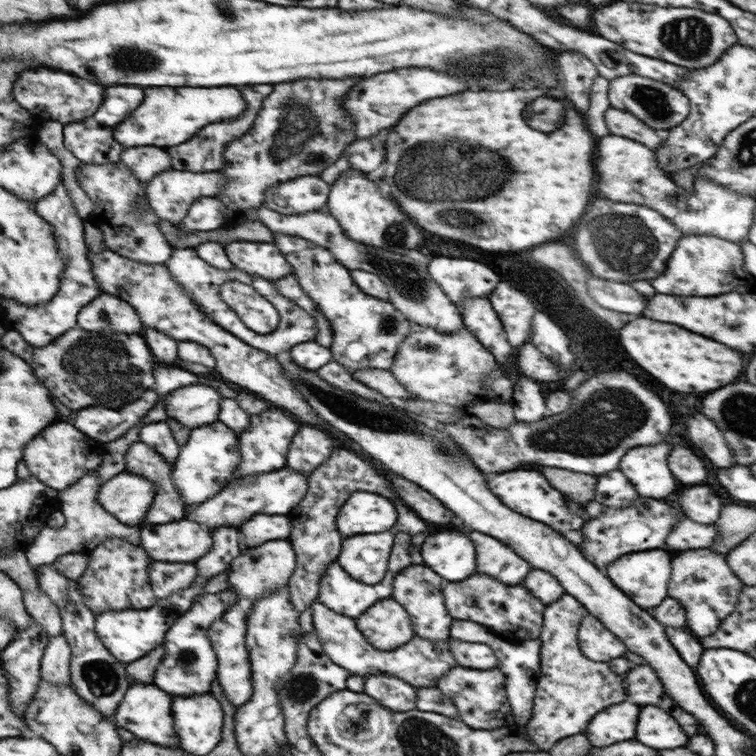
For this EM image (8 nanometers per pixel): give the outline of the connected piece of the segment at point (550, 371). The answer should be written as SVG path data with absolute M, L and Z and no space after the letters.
M530 342L517 349L518 366L522 370L522 375L534 381L554 382L557 380L564 381L571 374L558 371L554 364L551 364L546 356L542 355Z

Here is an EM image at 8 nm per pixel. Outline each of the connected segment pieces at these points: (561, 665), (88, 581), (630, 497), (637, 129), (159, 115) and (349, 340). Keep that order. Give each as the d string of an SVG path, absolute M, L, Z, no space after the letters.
M566 592L544 609L543 627L539 636L542 642L541 675L537 678L530 722L521 730L540 751L550 750L563 738L584 733L587 724L600 710L628 698L625 674L616 674L607 662L590 660L580 650L576 633L587 613L584 605Z
M118 537L106 539L96 550L88 553L88 568L79 578L84 603L94 614L112 609L144 609L156 604L158 598L150 585L152 557L146 549Z
M620 469L597 477L594 501L604 506L612 508L629 507L632 506L634 500L640 500L641 497L634 485L630 484L628 478L620 472Z
M608 108L606 110L606 124L608 124L610 134L638 141L653 151L656 151L656 148L660 148L664 144L664 133L656 129L652 130L642 120L636 118L636 116L630 116L628 112L620 112L616 108Z
M146 88L142 104L114 128L113 136L124 149L178 146L191 140L206 124L234 118L244 108L246 104L236 88Z
M280 232L273 233L272 243L293 266L292 275L298 279L302 290L328 317L334 331L334 341L329 347L333 360L350 372L366 371L368 368L392 369L400 344L407 340L412 330L412 322L389 300L380 300L362 292L352 280L349 268L342 266L330 250L316 246L314 242L310 244L300 236Z

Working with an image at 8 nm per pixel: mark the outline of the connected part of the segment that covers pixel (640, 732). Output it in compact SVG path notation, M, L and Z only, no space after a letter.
M650 704L640 708L635 738L657 751L678 748L678 746L686 747L689 740L682 732L680 724L668 712Z

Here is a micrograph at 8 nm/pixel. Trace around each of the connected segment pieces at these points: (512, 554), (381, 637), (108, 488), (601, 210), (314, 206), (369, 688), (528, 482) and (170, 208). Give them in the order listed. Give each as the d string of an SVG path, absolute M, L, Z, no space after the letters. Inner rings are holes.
M482 532L470 534L476 552L478 552L478 572L486 572L506 584L522 583L531 571L531 566L510 546L502 544L492 536L484 536Z
M392 597L378 600L358 617L357 628L376 649L396 649L414 636L412 618Z
M124 470L102 485L98 500L122 524L141 526L156 491L155 485L147 478Z
M596 200L576 224L578 244L574 244L574 250L594 277L622 282L624 278L656 278L664 272L666 260L683 236L680 232L671 220L646 205ZM600 224L604 224L604 228L600 228Z
M319 175L299 176L264 191L264 203L283 215L326 209L330 185Z
M378 673L366 676L363 691L392 711L416 709L417 688L394 675Z
M528 467L528 470L510 470L510 472L496 474L492 480L488 480L488 484L490 484L490 490L508 508L532 520L544 523L559 533L563 530L580 530L584 526L585 520L579 515L570 514L563 494L547 482L547 479L538 471L537 467Z
M164 170L160 175L156 174L146 185L146 194L148 196L148 205L155 212L156 216L162 220L168 220L173 225L178 226L188 210L190 205L200 197L214 197L222 188L226 186L226 175L218 171L208 171L195 173L188 170Z

